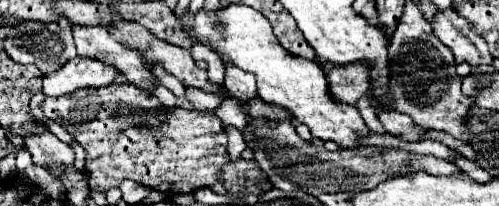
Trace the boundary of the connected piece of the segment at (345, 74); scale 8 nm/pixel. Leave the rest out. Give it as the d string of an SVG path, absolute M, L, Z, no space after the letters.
M352 62L344 66L334 66L328 72L328 84L332 94L340 98L340 102L356 104L356 100L370 90L370 72L372 66L368 62Z

